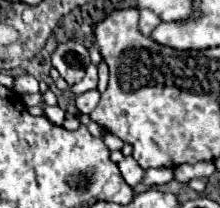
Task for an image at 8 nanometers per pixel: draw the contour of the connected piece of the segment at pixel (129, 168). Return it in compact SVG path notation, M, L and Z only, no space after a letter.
M132 156L124 158L118 164L118 168L120 168L120 174L122 174L122 178L126 180L128 186L136 186L142 180L142 176L144 176L144 170L138 166L138 162Z

